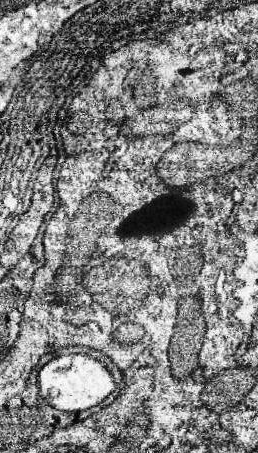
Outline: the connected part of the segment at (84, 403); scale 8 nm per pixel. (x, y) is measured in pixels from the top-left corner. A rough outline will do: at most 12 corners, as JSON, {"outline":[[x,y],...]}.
{"outline":[[86,353],[50,359],[40,397],[60,411],[100,405],[116,387]]}

